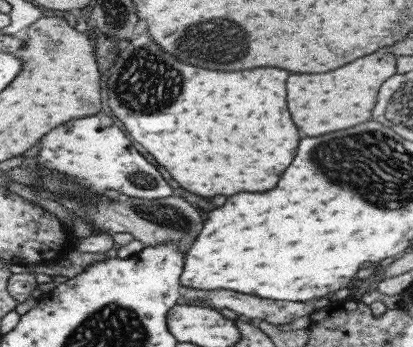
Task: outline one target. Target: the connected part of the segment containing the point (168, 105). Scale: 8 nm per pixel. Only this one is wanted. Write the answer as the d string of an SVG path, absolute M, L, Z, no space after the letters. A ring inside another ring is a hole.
M144 32L138 38L128 39L114 61L108 69L110 75L106 82L107 105L112 118L123 124L124 133L130 135L133 144L144 148L182 189L198 197L268 191L276 185L280 171L292 161L300 137L284 103L284 79L288 77L284 69L264 67L214 73L190 67L152 45Z

